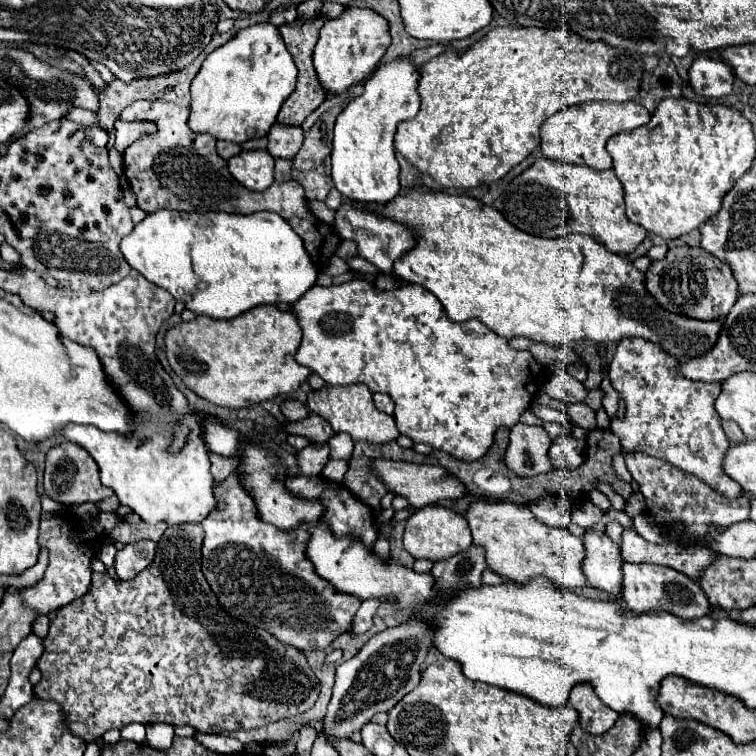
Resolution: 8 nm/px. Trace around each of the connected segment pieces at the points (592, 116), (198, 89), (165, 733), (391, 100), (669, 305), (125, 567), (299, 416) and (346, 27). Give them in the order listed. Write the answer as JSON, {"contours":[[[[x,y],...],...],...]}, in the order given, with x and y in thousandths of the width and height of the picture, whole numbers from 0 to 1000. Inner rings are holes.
{"contours":[[[[775,135],[765,140],[751,140],[733,153],[728,153],[714,169],[714,198],[728,212],[741,212],[751,217],[770,217],[786,225],[810,222],[810,209],[802,201],[802,188],[807,180],[839,172],[860,159],[860,148],[844,135]]],[[[357,29],[328,34],[270,79],[267,93],[254,108],[249,164],[257,175],[280,177],[288,185],[310,190],[347,183],[365,161],[376,132],[389,122],[392,98],[392,85],[368,37]],[[333,69],[344,69],[344,74]]],[[[196,958],[193,960],[193,976],[196,976],[196,984],[201,989],[222,992],[222,987],[228,987],[230,966],[225,958]]],[[[524,77],[497,90],[497,95],[484,106],[481,122],[471,127],[444,156],[442,164],[442,196],[439,196],[439,238],[442,246],[458,265],[481,267],[481,270],[511,270],[519,267],[529,251],[529,220],[521,206],[521,175],[526,161],[534,156],[545,156],[556,146],[556,130],[550,124],[553,111],[553,90],[537,77]]],[[[915,325],[886,328],[876,344],[862,347],[854,357],[854,378],[881,410],[923,423],[952,423],[976,397],[976,378],[968,368],[968,357],[963,357],[963,352],[947,339]]],[[[196,714],[175,717],[164,722],[159,730],[153,730],[151,738],[151,754],[161,767],[175,767],[180,759],[185,759],[190,751],[196,751],[204,741],[206,720]]],[[[378,526],[378,529],[370,534],[370,542],[373,542],[373,548],[378,550],[378,556],[384,556],[384,558],[402,556],[402,553],[407,550],[407,540],[405,540],[397,529],[389,529],[389,526]]],[[[458,8],[447,24],[431,26],[423,37],[423,50],[415,63],[415,87],[429,119],[437,124],[450,124],[466,111],[481,108],[511,71],[516,53],[513,26],[492,11]]]]}

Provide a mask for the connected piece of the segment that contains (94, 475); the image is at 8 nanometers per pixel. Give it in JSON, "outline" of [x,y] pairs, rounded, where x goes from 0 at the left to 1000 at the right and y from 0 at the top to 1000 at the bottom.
{"outline":[[[82,585],[63,595],[61,601],[61,622],[58,622],[58,648],[66,659],[74,664],[82,664],[87,669],[101,669],[111,664],[130,664],[143,656],[148,656],[148,648],[132,640],[130,632],[130,616],[122,608],[122,603],[98,585]]]}

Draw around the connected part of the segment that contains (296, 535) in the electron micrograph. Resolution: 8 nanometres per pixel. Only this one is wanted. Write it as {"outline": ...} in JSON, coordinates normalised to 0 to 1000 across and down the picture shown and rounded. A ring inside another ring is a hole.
{"outline":[[[304,627],[294,640],[283,640],[283,653],[288,661],[286,675],[267,690],[270,717],[267,717],[267,759],[275,767],[280,783],[288,788],[294,804],[310,817],[341,828],[362,839],[370,849],[392,854],[394,860],[429,857],[452,836],[466,828],[466,817],[476,804],[474,791],[460,791],[458,786],[444,786],[434,770],[418,765],[413,743],[402,738],[402,717],[407,717],[407,701],[392,698],[386,706],[373,706],[341,688],[339,669],[328,651],[315,643],[315,627]]]}

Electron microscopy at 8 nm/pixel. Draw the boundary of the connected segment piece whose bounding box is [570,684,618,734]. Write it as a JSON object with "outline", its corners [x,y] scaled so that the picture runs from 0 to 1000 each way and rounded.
{"outline":[[[762,907],[754,918],[754,934],[765,942],[767,963],[778,971],[799,971],[817,952],[817,944],[810,944],[804,934],[788,926],[788,918],[783,918],[783,907]]]}

